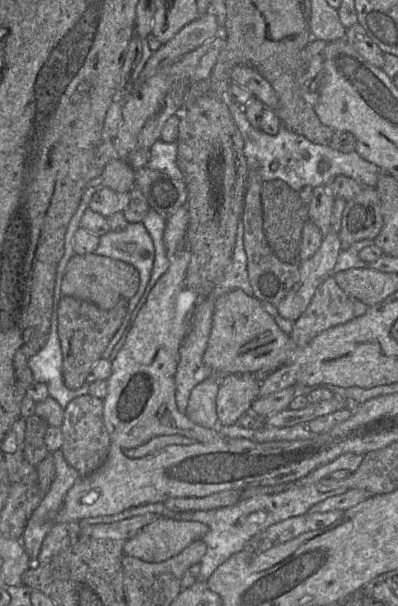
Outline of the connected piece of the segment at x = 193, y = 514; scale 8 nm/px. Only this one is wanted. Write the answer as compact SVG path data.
M346 453L340 455L332 462L322 465L306 476L290 482L289 488L276 494L255 495L249 499L239 499L232 505L222 508L200 511L173 512L167 507L161 507L161 502L143 504L136 507L125 509L113 515L101 515L88 517L79 520L79 525L113 523L123 519L147 513L157 514L167 518L179 519L184 521L198 521L208 526L207 533L201 538L207 545L207 551L200 560L200 572L197 581L206 581L215 569L230 558L231 555L242 551L247 542L257 533L265 530L269 526L290 517L296 517L308 512L310 507L332 496L346 492L345 488L337 488L329 492L319 492L316 488L317 483L337 470L348 470L354 472L362 463L364 455Z

